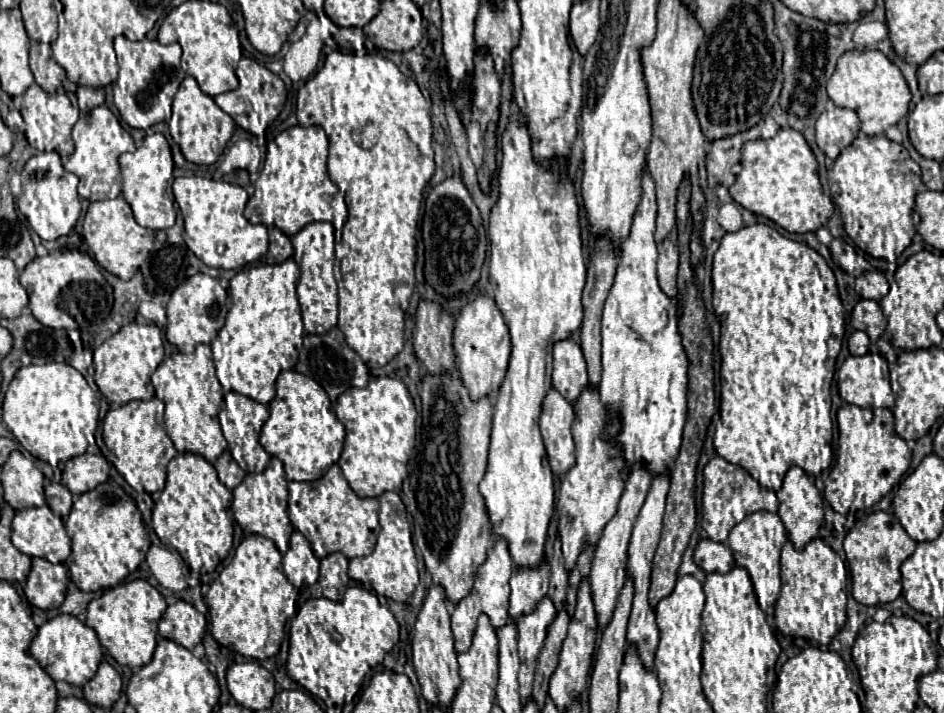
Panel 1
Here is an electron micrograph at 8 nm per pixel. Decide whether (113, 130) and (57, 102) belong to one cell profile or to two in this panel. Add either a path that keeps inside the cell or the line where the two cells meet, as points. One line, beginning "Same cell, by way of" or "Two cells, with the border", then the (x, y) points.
Two cells, with the border (63, 161), (66, 161), (74, 153), (75, 144), (71, 133), (74, 124), (76, 124), (76, 122), (79, 120), (80, 113)

